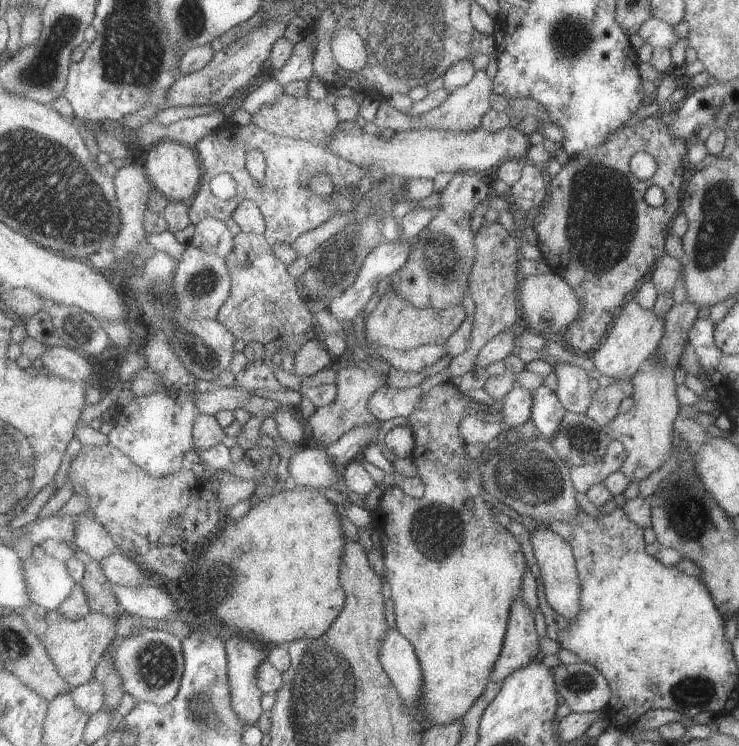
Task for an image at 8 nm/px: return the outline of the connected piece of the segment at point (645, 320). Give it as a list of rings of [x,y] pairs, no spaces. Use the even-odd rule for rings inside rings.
[[[634,296],[628,297],[611,326],[605,333],[601,344],[590,352],[595,369],[609,377],[631,378],[639,370],[642,362],[653,355],[664,336],[664,318],[655,315],[651,309],[640,307]]]

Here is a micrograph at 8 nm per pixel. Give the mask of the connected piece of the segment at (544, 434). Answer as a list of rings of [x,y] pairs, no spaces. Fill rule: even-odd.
[[[543,384],[532,390],[530,420],[540,439],[549,442],[555,437],[564,412],[557,396]]]

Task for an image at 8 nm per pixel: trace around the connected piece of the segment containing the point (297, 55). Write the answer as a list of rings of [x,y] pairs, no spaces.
[[[307,35],[302,41],[294,45],[294,54],[279,71],[271,72],[272,76],[284,88],[293,82],[309,81],[316,77],[314,59],[316,35]]]

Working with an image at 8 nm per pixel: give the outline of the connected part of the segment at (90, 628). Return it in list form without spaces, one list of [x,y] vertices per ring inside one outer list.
[[[37,604],[23,609],[23,612],[21,610],[15,612],[22,615],[32,630],[38,633],[52,660],[57,664],[59,673],[73,689],[91,683],[95,679],[98,665],[106,656],[111,642],[119,638],[117,624],[121,614],[111,616],[93,611],[86,618],[71,621],[64,618],[58,609],[48,610]]]

